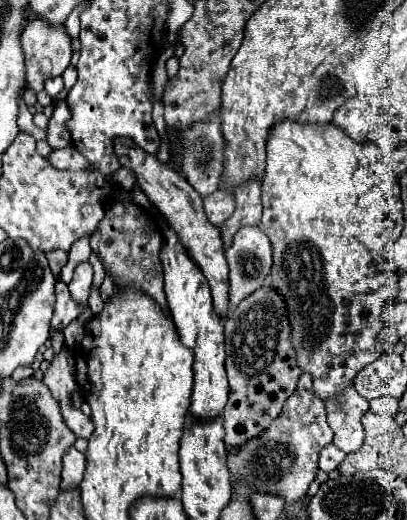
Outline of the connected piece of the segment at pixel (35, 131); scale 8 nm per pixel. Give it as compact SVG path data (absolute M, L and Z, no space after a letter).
M22 98L19 104L17 124L20 127L21 132L31 135L36 141L46 140L46 130L40 129L34 125L33 114L29 112L27 105Z

